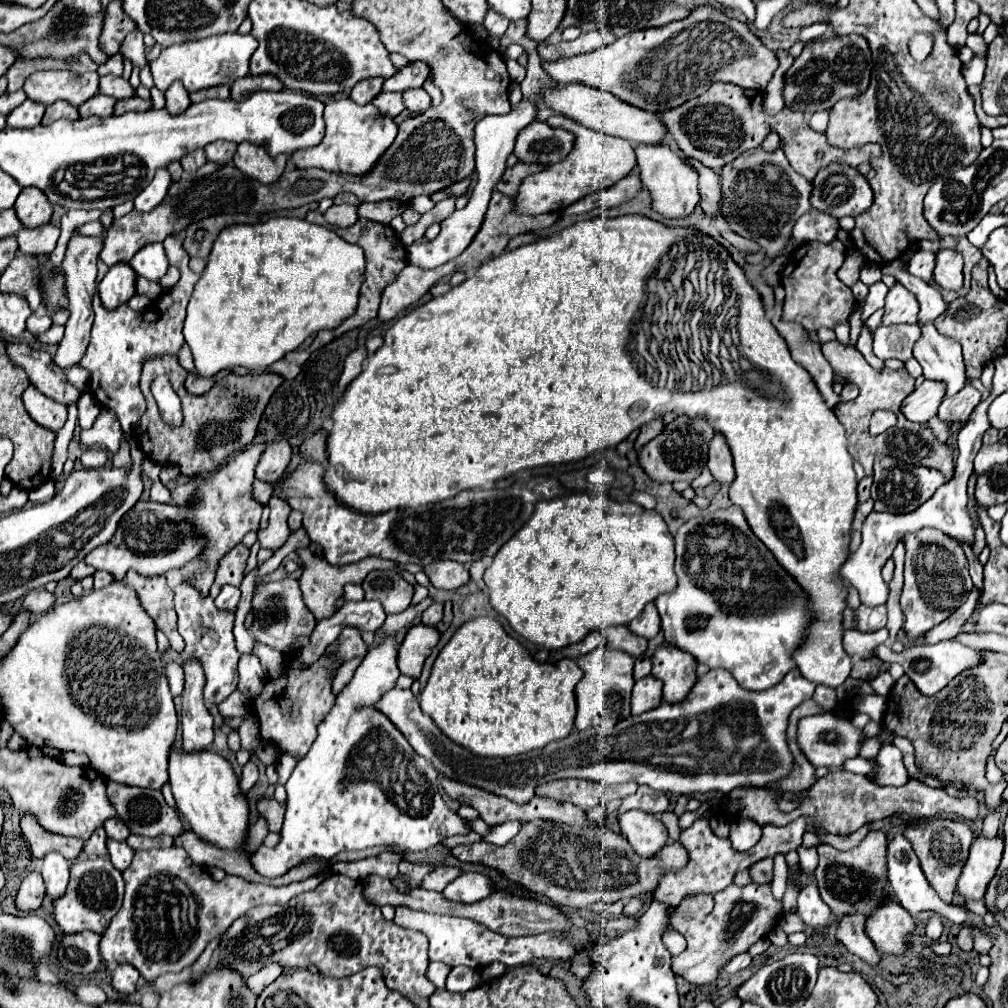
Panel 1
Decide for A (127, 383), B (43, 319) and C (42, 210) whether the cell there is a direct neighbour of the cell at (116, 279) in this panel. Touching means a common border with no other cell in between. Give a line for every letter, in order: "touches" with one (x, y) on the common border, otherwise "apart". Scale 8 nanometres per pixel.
A: touches (104, 306)
B: apart
C: apart

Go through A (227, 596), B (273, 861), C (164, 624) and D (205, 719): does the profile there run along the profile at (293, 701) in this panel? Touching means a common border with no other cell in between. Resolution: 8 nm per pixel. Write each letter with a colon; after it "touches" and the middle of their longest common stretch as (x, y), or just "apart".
A: apart
B: touches (316, 728)
C: apart
D: apart

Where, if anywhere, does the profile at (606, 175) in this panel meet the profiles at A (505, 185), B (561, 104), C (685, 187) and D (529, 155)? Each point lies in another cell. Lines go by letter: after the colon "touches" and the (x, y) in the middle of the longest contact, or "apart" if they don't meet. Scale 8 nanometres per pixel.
A: touches (525, 178)
B: touches (595, 129)
C: touches (635, 156)
D: touches (573, 145)

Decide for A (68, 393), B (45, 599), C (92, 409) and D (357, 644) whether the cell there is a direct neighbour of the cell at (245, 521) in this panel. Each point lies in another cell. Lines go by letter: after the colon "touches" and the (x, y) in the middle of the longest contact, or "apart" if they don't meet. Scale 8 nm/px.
A: apart
B: apart
C: apart
D: apart

